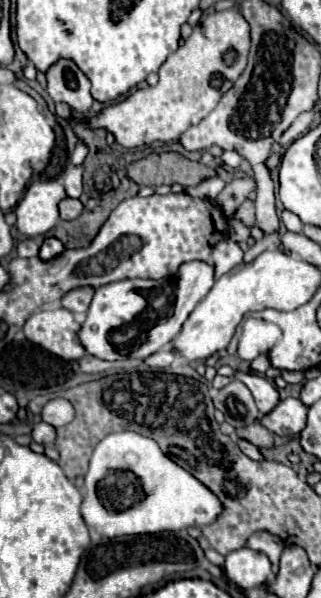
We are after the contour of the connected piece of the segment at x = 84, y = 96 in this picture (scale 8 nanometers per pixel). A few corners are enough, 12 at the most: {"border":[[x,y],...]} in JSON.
{"border":[[66,58],[46,70],[46,90],[86,114],[94,102],[86,74]]}

